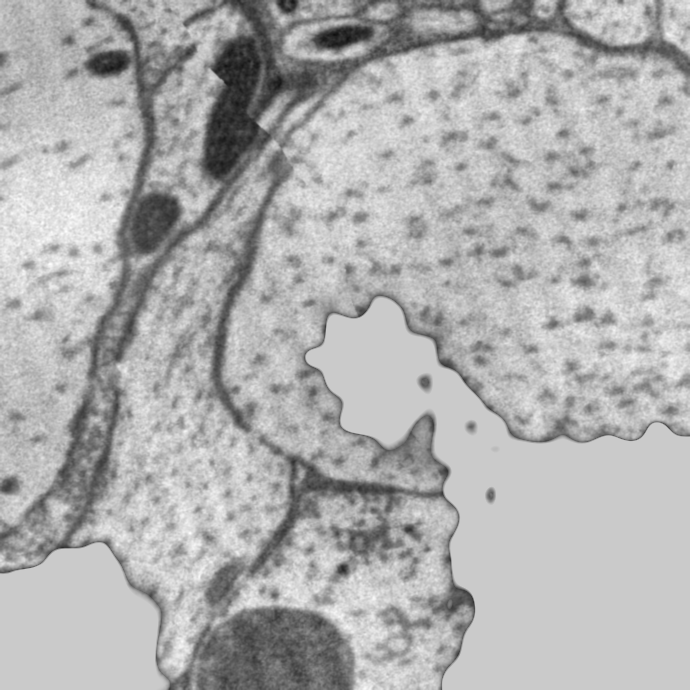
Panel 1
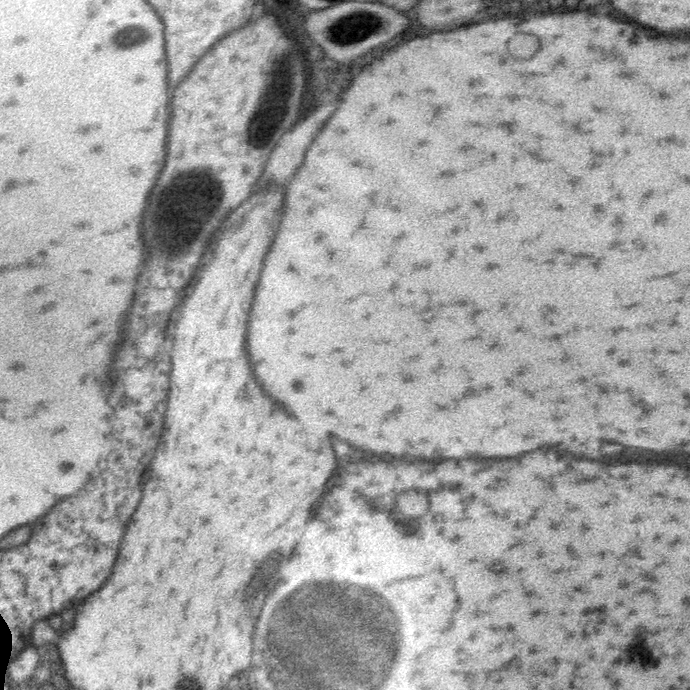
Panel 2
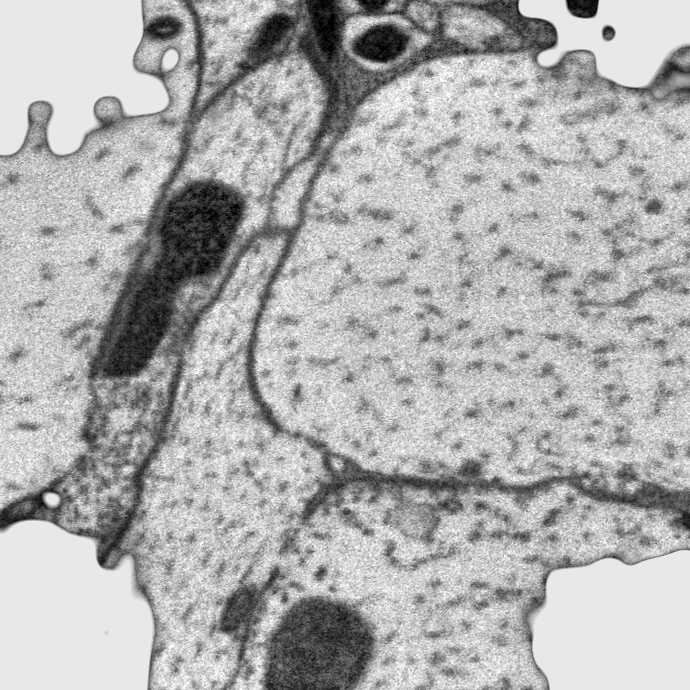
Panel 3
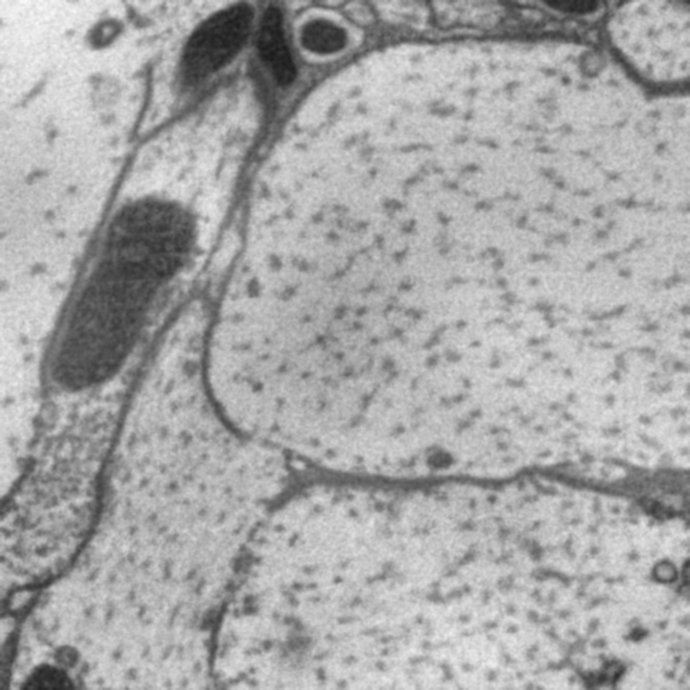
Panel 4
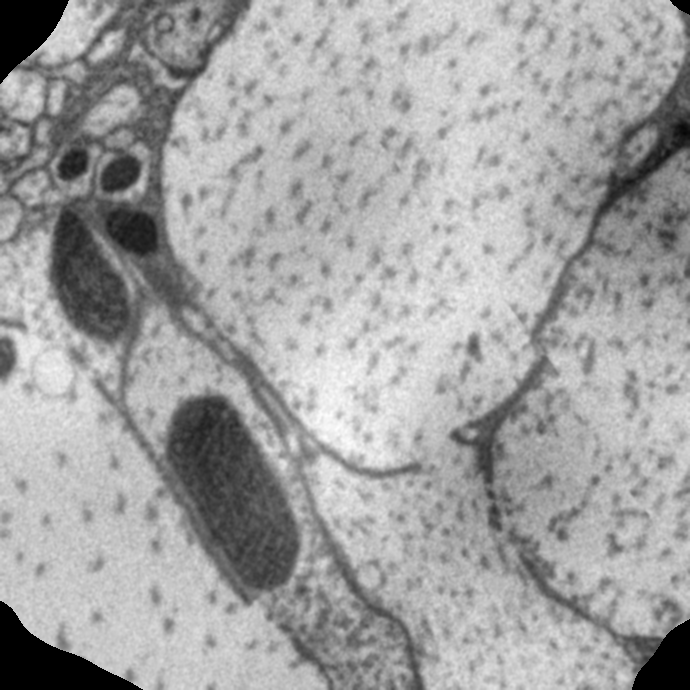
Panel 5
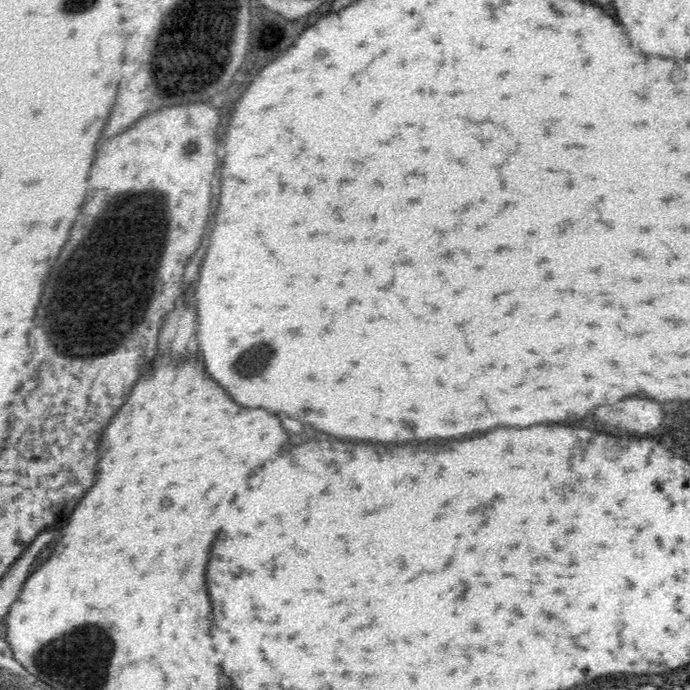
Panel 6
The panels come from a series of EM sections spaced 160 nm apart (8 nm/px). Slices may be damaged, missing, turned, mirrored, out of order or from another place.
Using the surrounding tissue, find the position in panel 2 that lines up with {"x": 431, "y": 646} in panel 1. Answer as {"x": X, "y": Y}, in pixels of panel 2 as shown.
{"x": 489, "y": 611}

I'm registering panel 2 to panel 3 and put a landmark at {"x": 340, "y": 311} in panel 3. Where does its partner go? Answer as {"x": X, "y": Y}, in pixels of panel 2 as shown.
{"x": 318, "y": 298}

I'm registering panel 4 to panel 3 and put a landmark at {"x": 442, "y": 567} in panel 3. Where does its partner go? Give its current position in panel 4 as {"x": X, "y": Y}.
{"x": 418, "y": 562}

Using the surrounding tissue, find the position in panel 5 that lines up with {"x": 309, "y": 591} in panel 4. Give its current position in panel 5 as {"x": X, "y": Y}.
{"x": 586, "y": 486}

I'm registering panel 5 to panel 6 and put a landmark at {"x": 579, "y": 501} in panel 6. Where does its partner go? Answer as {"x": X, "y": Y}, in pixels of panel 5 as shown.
{"x": 677, "y": 234}

